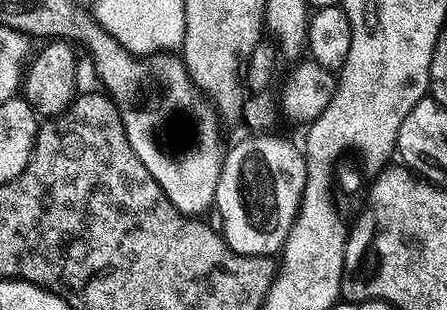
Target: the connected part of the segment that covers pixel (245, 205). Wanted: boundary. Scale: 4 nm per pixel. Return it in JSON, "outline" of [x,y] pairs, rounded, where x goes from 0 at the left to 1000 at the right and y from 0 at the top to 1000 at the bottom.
{"outline":[[[559,435],[568,442],[550,442],[535,468],[523,468],[503,484],[506,513],[497,529],[497,548],[492,552],[492,590],[483,603],[483,629],[479,632],[479,661],[492,681],[494,694],[501,694],[501,732],[494,745],[506,781],[519,797],[519,810],[528,810],[537,823],[548,829],[613,829],[629,819],[631,794],[651,765],[660,713],[667,703],[669,674],[676,665],[676,619],[680,616],[680,590],[685,587],[685,510],[678,484],[667,481],[649,455],[638,455],[631,442],[577,442],[586,435]]]}

